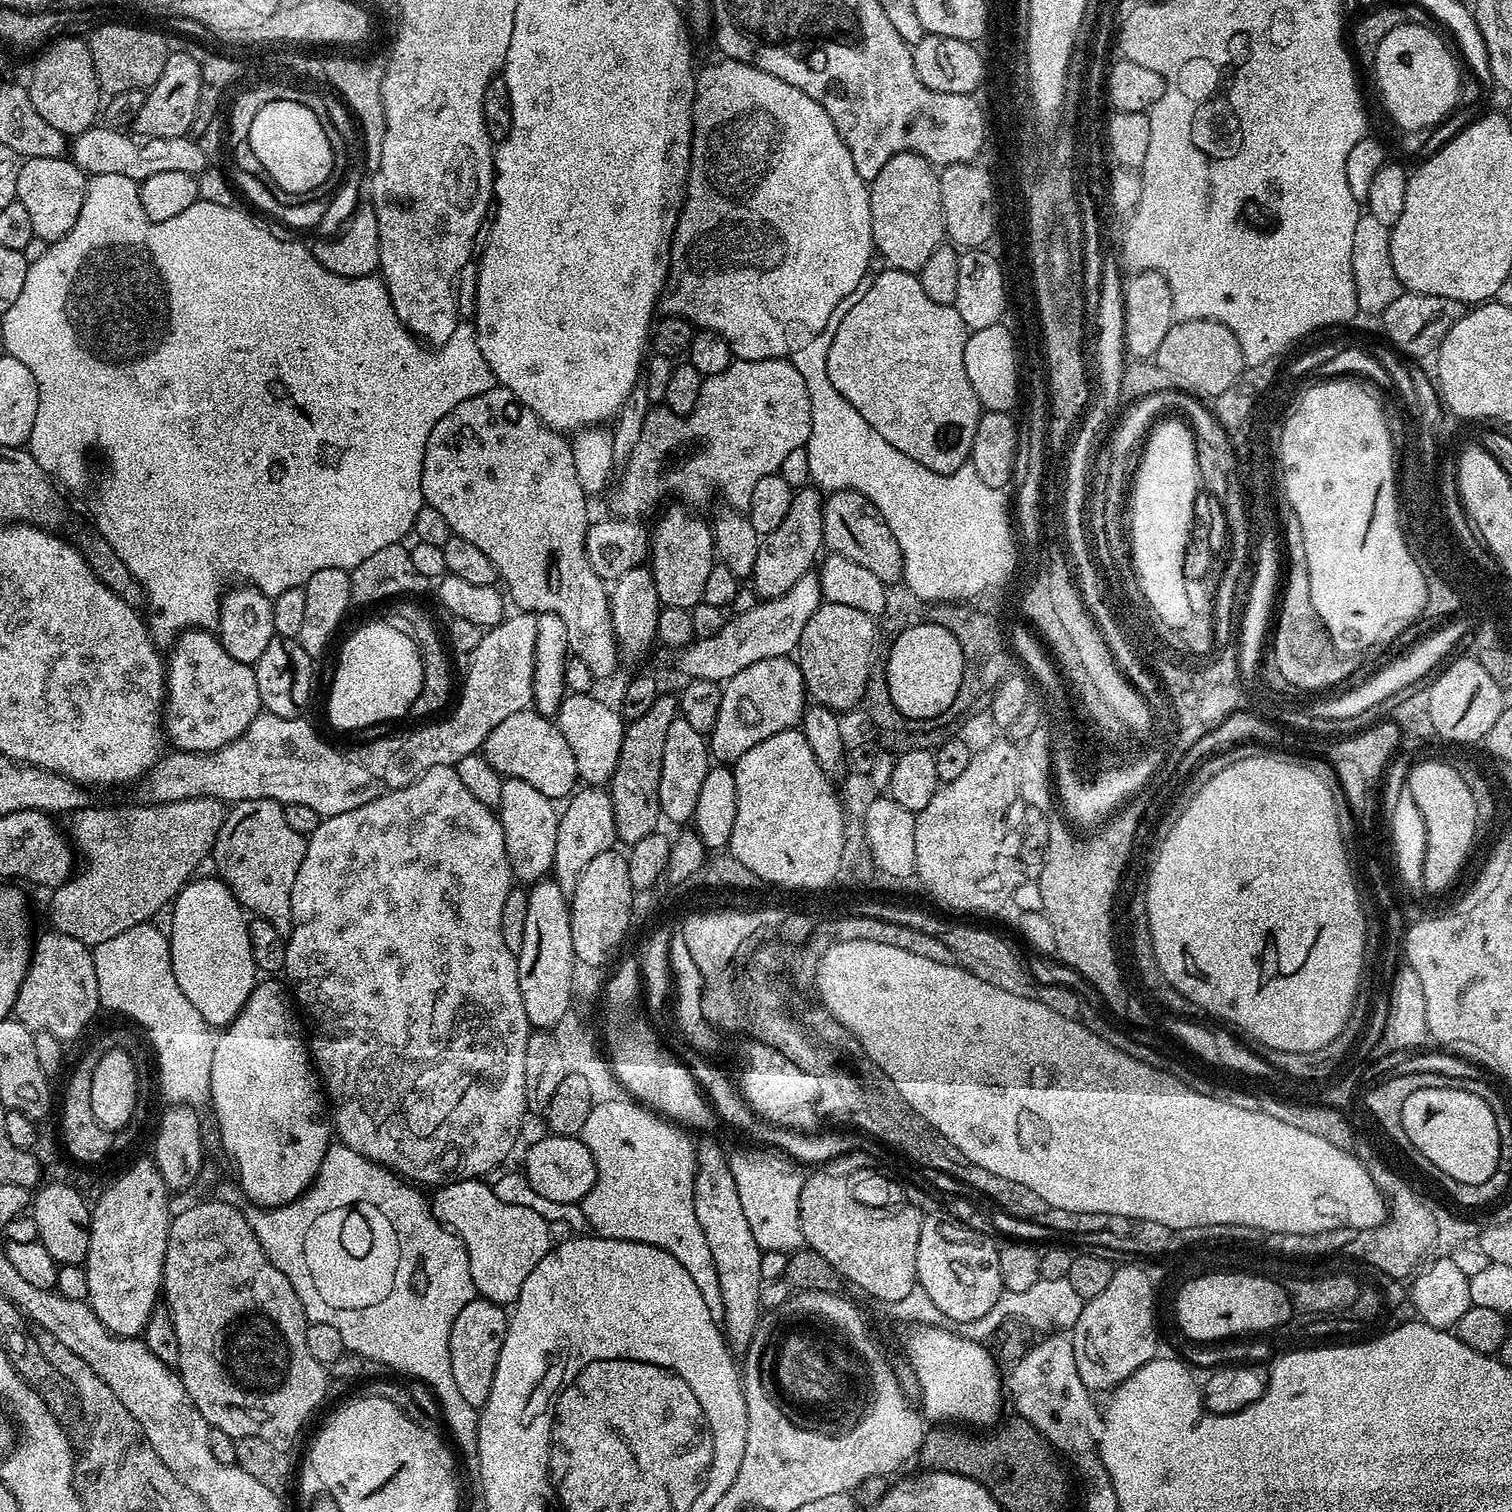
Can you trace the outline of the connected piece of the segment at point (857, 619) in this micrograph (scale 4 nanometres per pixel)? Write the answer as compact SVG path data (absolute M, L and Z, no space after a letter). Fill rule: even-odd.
M821 603L820 609L806 622L806 630L802 630L798 663L802 670L804 687L807 695L812 696L817 705L830 708L837 714L843 714L855 709L864 691L868 688L868 675L872 672L872 647L876 644L876 624L873 617L862 614L862 610L854 610L854 606Z

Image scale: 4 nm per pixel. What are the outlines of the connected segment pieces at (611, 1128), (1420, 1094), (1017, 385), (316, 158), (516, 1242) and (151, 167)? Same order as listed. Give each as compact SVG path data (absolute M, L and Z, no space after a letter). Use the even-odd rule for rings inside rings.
M604 1100L593 1103L590 1110L590 1118L586 1118L586 1126L582 1126L580 1131L580 1139L584 1141L585 1146L592 1151L592 1157L596 1163L596 1181L590 1190L590 1194L586 1194L579 1206L582 1214L586 1218L588 1228L597 1236L605 1236L611 1240L633 1240L634 1242L642 1242L650 1246L658 1246L665 1248L670 1254L674 1254L674 1258L678 1258L678 1262L682 1262L682 1266L686 1266L690 1278L694 1278L694 1283L698 1285L698 1291L702 1293L702 1299L706 1301L710 1314L716 1321L723 1321L724 1311L722 1310L722 1290L718 1286L718 1274L714 1270L714 1258L710 1258L710 1246L706 1246L706 1234L702 1234L702 1226L698 1226L698 1218L694 1214L694 1182L696 1181L696 1149L697 1145L692 1144L692 1140L687 1131L683 1127L677 1126L671 1119L657 1114L652 1108L645 1106L636 1100Z
M1418 1090L1410 1094L1406 1102L1402 1102L1402 1126L1410 1138L1410 1142L1426 1156L1440 1171L1458 1182L1480 1183L1489 1179L1498 1171L1500 1160L1501 1121L1496 1121L1497 1113L1492 1111L1482 1098L1475 1094L1465 1094L1463 1090Z
M1003 322L975 329L966 342L966 378L978 394L981 409L989 412L1012 412L1016 399L1021 399L1021 369L1018 367L1016 337Z
M272 101L262 106L250 125L246 148L252 151L252 160L263 167L278 186L294 194L321 187L332 171L329 139L313 111L298 102Z
M480 1178L445 1184L433 1192L436 1193L430 1196L432 1213L464 1243L470 1262L470 1278L474 1278L477 1293L501 1306L515 1304L518 1294L522 1294L522 1282L530 1278L530 1270L534 1270L554 1247L549 1221L526 1206L502 1202L495 1187Z
M93 126L71 137L70 158L89 177L98 174L123 174L125 178L139 182L150 178L150 174L162 174L170 170L199 177L206 167L206 161L203 150L192 139L191 135L174 138L137 136L128 130Z

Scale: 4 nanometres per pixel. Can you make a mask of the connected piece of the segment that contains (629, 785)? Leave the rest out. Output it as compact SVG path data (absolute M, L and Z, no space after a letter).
M660 694L646 714L625 727L622 752L618 754L618 766L610 781L616 839L621 845L642 842L642 838L657 831L656 823L661 823L658 782L662 778L662 754L666 750L666 730L670 730L670 722L677 718L677 697Z

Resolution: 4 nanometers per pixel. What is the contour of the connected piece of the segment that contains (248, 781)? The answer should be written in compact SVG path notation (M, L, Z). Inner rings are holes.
M515 614L509 615L507 618L495 624L490 629L487 629L481 635L478 646L472 651L472 655L467 657L468 673L464 676L464 689L459 689L458 699L455 701L454 707L451 709L452 716L445 715L444 721L441 724L432 724L436 722L424 722L421 728L416 728L413 732L404 732L401 736L384 736L381 740L372 740L369 744L360 744L357 748L335 748L332 744L327 744L310 725L307 724L307 719L291 720L290 718L278 718L274 714L261 711L259 716L254 718L254 722L250 722L250 726L246 726L246 730L234 742L230 742L226 746L219 748L216 752L207 754L199 754L197 752L181 752L173 751L173 756L165 755L163 758L156 761L156 764L148 771L147 776L139 781L140 800L149 804L169 804L175 800L189 800L190 798L198 798L199 796L213 796L216 800L225 802L239 802L242 800L253 800L254 798L270 798L271 800L279 800L281 804L301 804L302 806L310 806L314 810L318 810L320 817L333 816L334 814L346 814L346 810L354 810L358 806L362 806L366 802L370 802L379 796L385 796L387 792L398 790L402 786L406 786L410 782L414 782L414 778L421 776L426 770L430 770L434 766L455 766L460 759L466 758L472 753L479 753L484 747L484 739L490 734L490 730L494 730L494 726L498 726L498 722L502 722L506 718L510 718L510 714L518 714L518 710L529 707L533 703L532 699L532 679L534 678L535 670L535 638L536 638L536 616L532 614Z

